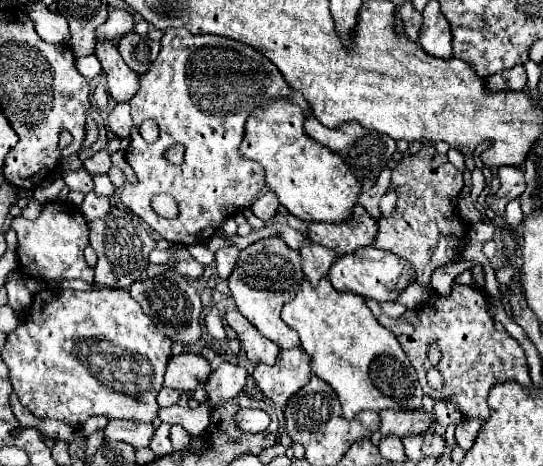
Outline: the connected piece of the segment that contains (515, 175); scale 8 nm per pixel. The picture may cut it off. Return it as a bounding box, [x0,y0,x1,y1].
[490,167,526,211]

